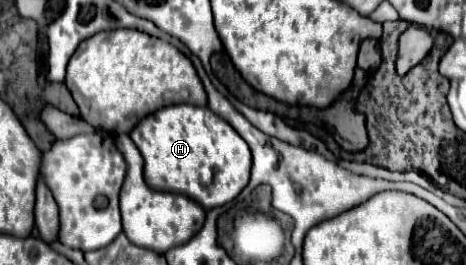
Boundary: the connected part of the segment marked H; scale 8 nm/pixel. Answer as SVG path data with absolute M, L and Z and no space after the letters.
M165 106L145 116L129 136L145 160L145 182L149 182L153 190L185 194L205 210L231 202L249 182L249 146L231 124L213 114L207 106Z

